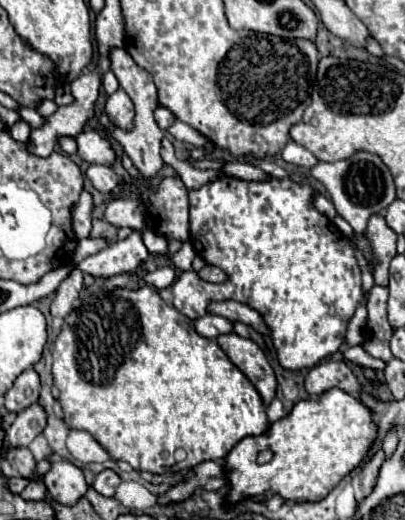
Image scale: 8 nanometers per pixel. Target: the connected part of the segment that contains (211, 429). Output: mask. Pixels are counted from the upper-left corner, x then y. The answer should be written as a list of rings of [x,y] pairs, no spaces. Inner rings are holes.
[[[93,286],[93,288],[85,288],[85,290],[87,290],[85,298],[65,318],[63,330],[57,336],[55,350],[53,350],[53,380],[55,380],[55,386],[59,388],[59,404],[61,404],[63,414],[65,414],[63,420],[69,428],[89,432],[109,452],[109,456],[113,460],[125,460],[133,466],[133,470],[151,472],[151,474],[165,474],[165,468],[175,468],[177,462],[175,462],[173,454],[177,448],[183,448],[187,452],[189,468],[193,468],[205,460],[219,460],[219,458],[227,456],[227,452],[241,438],[259,436],[269,428],[265,404],[263,404],[259,392],[255,390],[255,386],[245,378],[245,374],[239,368],[235,368],[235,364],[229,360],[229,356],[219,348],[219,344],[215,340],[199,336],[193,328],[193,322],[187,320],[187,316],[183,316],[175,306],[165,304],[155,288],[143,286],[137,290],[117,288],[113,292],[103,292],[103,290]]]

